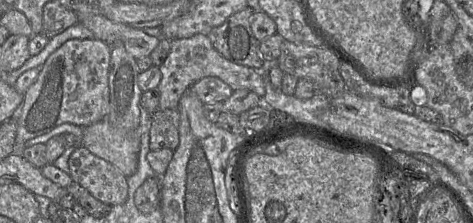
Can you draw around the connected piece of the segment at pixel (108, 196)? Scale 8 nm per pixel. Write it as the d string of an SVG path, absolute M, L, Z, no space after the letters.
M84 146L76 148L68 160L72 180L95 199L110 205L121 205L128 197L127 177L108 161Z

